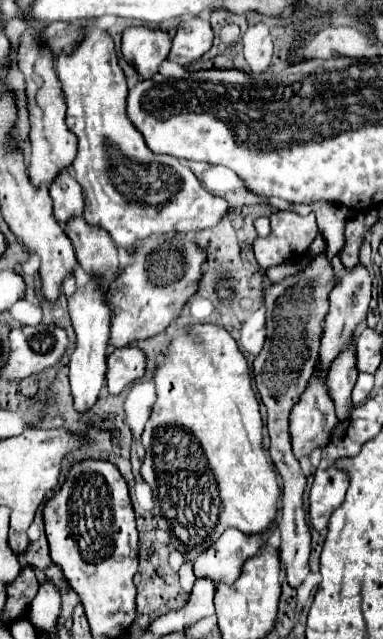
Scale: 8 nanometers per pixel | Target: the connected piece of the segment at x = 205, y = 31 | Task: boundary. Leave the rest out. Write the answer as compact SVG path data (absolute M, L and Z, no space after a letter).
M203 18L183 20L177 28L177 34L173 38L173 48L167 60L187 66L199 60L211 48L211 42L213 42L213 30L207 20Z

